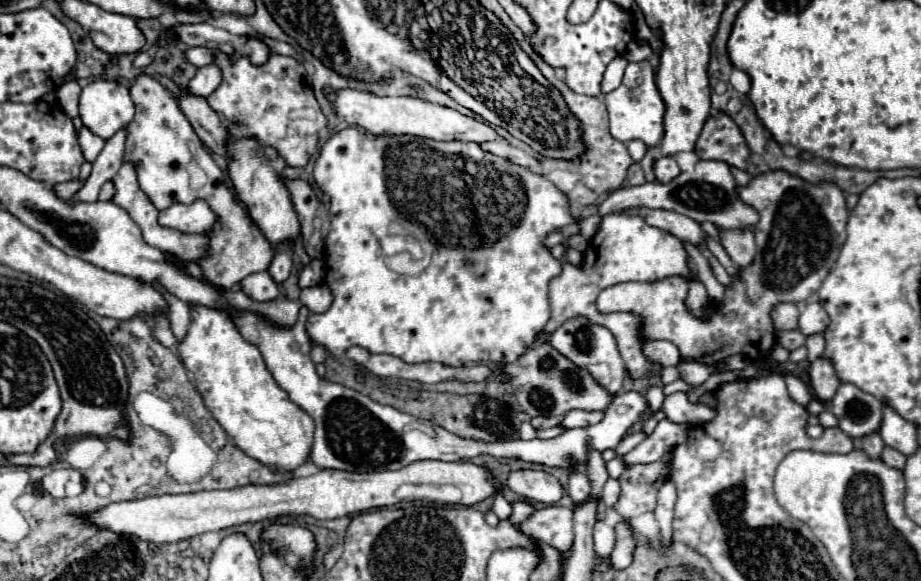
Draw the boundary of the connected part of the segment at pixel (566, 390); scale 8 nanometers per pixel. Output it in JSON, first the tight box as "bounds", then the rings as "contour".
{"bounds":[504,342,612,416],"contour":[[[548,342],[538,344],[536,348],[524,352],[516,362],[506,364],[504,372],[514,376],[512,388],[516,394],[516,400],[520,408],[532,416],[532,408],[540,416],[562,416],[570,410],[586,410],[586,412],[606,412],[606,408],[612,402],[612,394],[608,390],[602,390],[594,378],[574,366],[568,358],[564,358],[560,352],[556,352]]]}

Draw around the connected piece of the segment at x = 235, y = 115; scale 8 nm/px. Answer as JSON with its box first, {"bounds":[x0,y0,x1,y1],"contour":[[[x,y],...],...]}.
{"bounds":[184,46,328,168],"contour":[[[196,46],[184,50],[184,60],[196,68],[214,62],[222,70],[222,86],[210,94],[208,102],[228,126],[234,126],[234,130],[242,134],[242,138],[254,138],[262,146],[274,148],[286,166],[292,168],[306,166],[308,160],[318,152],[320,128],[328,128],[328,120],[314,96],[310,74],[296,58],[270,54],[264,64],[256,66],[250,62],[250,58],[242,56],[232,64],[230,56],[222,54],[222,50]]]}

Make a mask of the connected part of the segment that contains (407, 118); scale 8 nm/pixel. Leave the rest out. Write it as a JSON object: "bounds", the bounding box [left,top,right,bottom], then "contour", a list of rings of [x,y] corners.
{"bounds":[326,90,498,144],"contour":[[[326,90],[326,94],[332,100],[338,116],[342,116],[348,124],[356,124],[374,136],[410,134],[410,136],[432,138],[432,140],[462,140],[462,142],[476,142],[476,144],[498,138],[488,124],[472,116],[464,116],[452,108],[430,104],[420,98],[380,98],[370,92],[358,92],[358,90],[340,90],[340,92]]]}

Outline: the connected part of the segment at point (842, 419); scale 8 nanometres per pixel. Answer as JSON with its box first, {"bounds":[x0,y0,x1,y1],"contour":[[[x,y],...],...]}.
{"bounds":[830,384,882,438],"contour":[[[840,384],[830,402],[830,410],[838,418],[838,428],[850,438],[864,438],[878,432],[882,424],[882,406],[882,400],[866,394],[854,384]]]}

